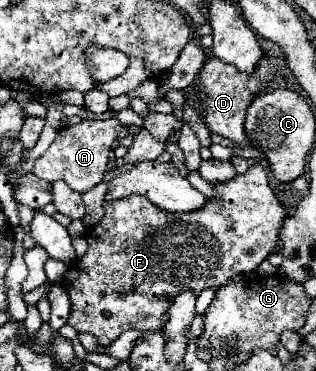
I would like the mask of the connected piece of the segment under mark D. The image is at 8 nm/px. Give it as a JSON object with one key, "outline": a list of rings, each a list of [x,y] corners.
{"outline":[[[261,58],[257,70],[247,76],[247,74],[241,74],[235,66],[227,66],[223,64],[221,60],[207,60],[205,68],[201,70],[199,74],[199,92],[201,92],[201,102],[195,106],[199,116],[203,118],[205,126],[215,132],[215,134],[221,134],[233,142],[237,142],[239,148],[245,148],[249,146],[249,140],[245,136],[245,130],[243,130],[243,122],[245,122],[245,110],[249,108],[253,96],[263,88],[263,84],[269,82],[269,76],[275,72],[273,68],[273,58]]]}

